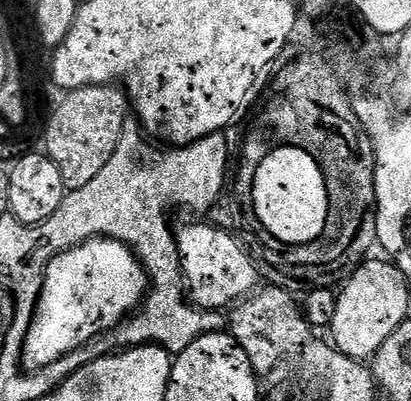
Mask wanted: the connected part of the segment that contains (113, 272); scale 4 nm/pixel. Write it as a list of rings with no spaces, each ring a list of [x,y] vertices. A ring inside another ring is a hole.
[[[94,237],[91,241],[83,241],[73,249],[57,253],[48,262],[48,270],[44,273],[42,295],[36,304],[36,314],[32,316],[30,331],[22,343],[24,357],[22,365],[25,370],[35,371],[62,359],[70,351],[82,347],[91,341],[116,328],[129,315],[141,308],[150,288],[150,278],[136,254],[124,244],[109,237]]]

